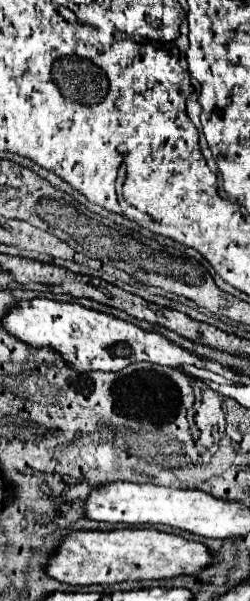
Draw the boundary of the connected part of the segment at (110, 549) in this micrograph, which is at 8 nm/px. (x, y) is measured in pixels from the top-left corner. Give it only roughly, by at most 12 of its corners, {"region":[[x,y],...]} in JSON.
{"region":[[157,529],[75,531],[47,563],[69,585],[197,575],[199,541]]}

